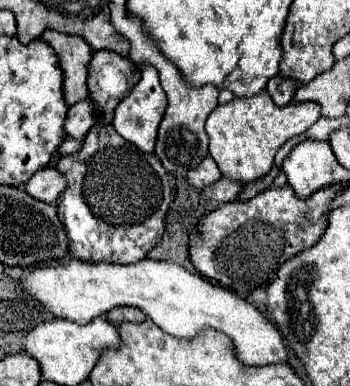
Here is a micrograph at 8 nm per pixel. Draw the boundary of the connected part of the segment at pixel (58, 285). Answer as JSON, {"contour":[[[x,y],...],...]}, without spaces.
{"contour":[[[71,259],[55,267],[37,267],[21,277],[25,291],[45,305],[55,317],[75,323],[89,323],[115,307],[139,307],[157,327],[179,339],[193,339],[205,329],[215,329],[227,335],[233,343],[235,357],[243,365],[287,363],[289,349],[277,329],[257,307],[235,297],[229,289],[213,285],[199,273],[191,273],[181,265],[167,261],[141,259],[131,265],[85,263]]]}

